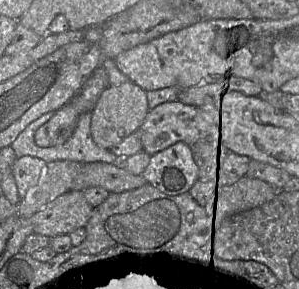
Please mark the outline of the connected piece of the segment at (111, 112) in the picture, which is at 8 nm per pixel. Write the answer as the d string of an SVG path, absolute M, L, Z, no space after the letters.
M131 80L117 86L109 86L92 110L91 133L95 143L105 149L115 147L140 129L149 111L147 91Z

